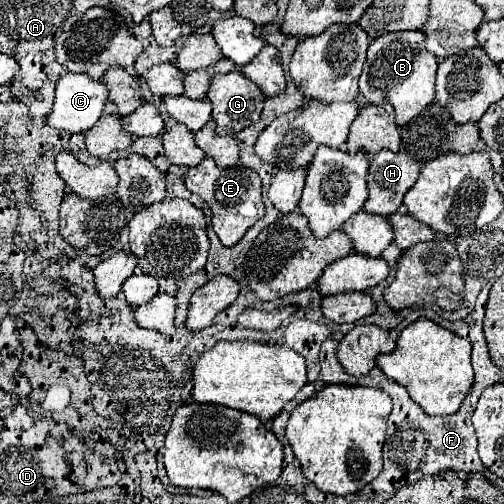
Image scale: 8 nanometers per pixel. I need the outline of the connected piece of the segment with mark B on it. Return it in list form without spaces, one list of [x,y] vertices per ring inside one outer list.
[[[402,30],[396,34],[382,34],[368,46],[368,58],[360,74],[360,92],[370,104],[390,102],[398,126],[410,122],[434,100],[438,58],[426,50],[424,42],[426,36],[422,30]]]

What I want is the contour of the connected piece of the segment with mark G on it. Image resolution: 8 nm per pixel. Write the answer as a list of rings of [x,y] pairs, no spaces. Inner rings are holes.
[[[234,70],[234,72],[228,72],[228,74],[216,74],[212,78],[210,90],[208,90],[208,100],[214,106],[212,118],[216,120],[216,134],[234,136],[242,128],[260,120],[260,112],[262,112],[266,96],[262,94],[262,90],[254,82],[248,82],[248,78],[244,78],[244,74]]]

